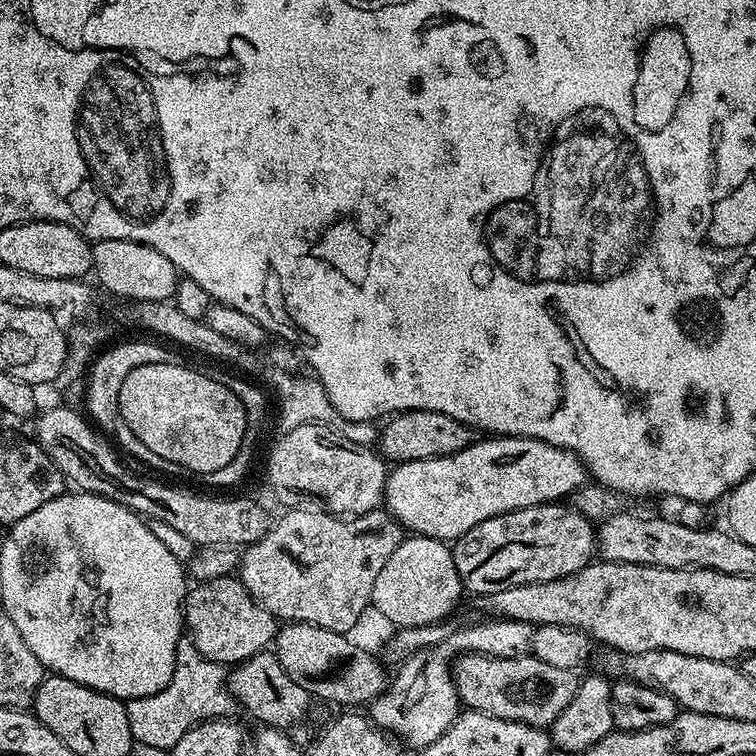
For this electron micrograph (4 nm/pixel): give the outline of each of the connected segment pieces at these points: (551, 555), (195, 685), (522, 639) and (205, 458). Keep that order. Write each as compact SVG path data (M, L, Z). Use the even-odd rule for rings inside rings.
M564 502L539 504L486 518L486 522L478 522L474 530L451 545L461 585L484 598L510 586L566 578L566 574L593 563L597 548L598 532L592 521Z
M182 638L178 642L174 674L168 685L158 690L158 694L150 694L146 698L130 700L126 703L126 719L130 722L130 734L133 741L146 746L158 746L165 750L174 747L178 738L186 734L186 730L205 722L235 717L237 715L235 712L238 712L238 705L228 690L225 665L210 662L205 656L198 654L198 650L188 638Z
M503 618L489 621L476 624L473 628L461 627L441 647L427 648L401 663L395 669L396 677L387 681L383 694L370 705L372 723L395 737L401 745L409 744L413 750L430 746L430 742L438 742L438 738L442 738L442 734L452 727L462 708L456 683L452 680L453 665L450 660L448 664L448 656L469 652L483 652L485 656L510 656L527 653L532 647L533 625Z
M147 364L130 370L130 374L126 374L126 382L122 382L122 394L118 394L118 406L122 418L126 418L126 426L138 434L143 444L150 446L154 454L166 458L166 462L176 463L188 474L222 470L239 453L247 433L246 410L242 402L221 380L206 378L195 367Z

